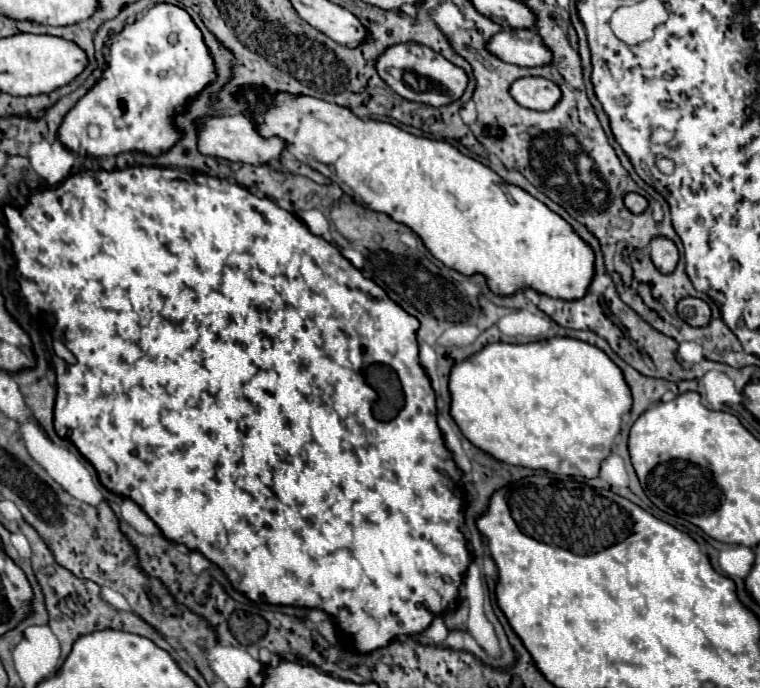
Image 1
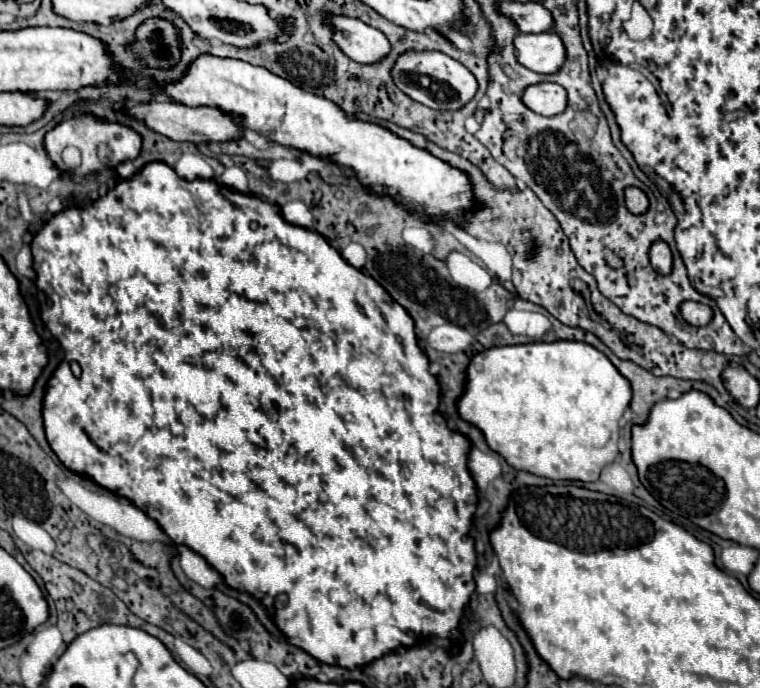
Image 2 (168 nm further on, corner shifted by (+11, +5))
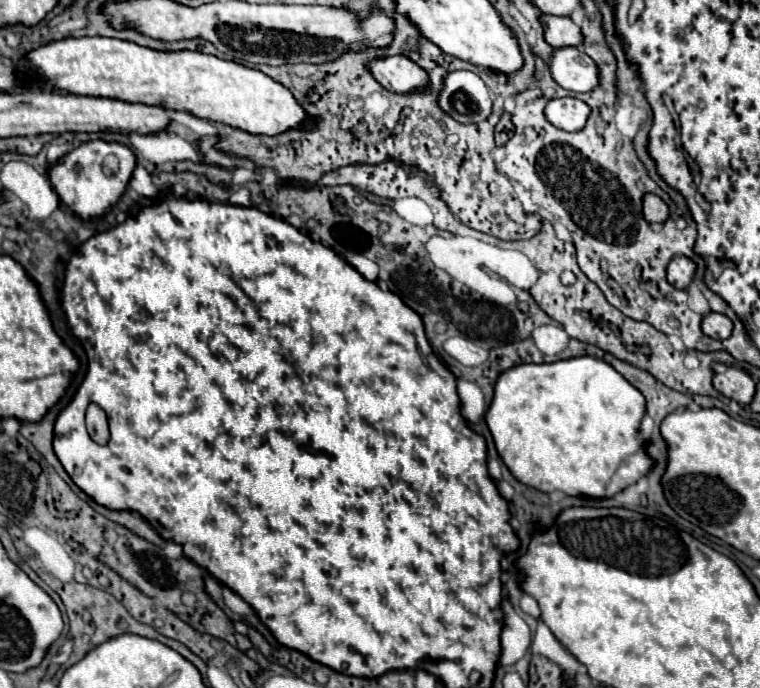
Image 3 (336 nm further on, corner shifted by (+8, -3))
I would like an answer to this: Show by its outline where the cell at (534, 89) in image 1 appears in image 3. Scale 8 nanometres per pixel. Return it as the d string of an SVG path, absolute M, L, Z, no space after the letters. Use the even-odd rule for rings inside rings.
M576 97L552 99L544 109L548 121L564 131L580 131L584 129L584 121L588 121L588 105Z

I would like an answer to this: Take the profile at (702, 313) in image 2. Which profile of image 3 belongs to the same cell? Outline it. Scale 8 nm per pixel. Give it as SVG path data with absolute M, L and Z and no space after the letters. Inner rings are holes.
M708 313L702 321L702 331L712 339L728 339L732 335L732 321L720 313Z

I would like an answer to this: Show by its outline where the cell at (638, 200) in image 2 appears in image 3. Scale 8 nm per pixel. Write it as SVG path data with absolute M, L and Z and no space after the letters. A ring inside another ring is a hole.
M658 195L644 197L644 217L648 223L664 223L668 219L668 205Z

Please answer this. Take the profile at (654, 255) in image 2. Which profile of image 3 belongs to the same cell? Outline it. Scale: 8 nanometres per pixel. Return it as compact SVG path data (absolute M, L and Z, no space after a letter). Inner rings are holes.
M674 257L668 265L668 281L676 287L676 289L688 289L688 285L694 279L696 273L696 263L688 257Z

